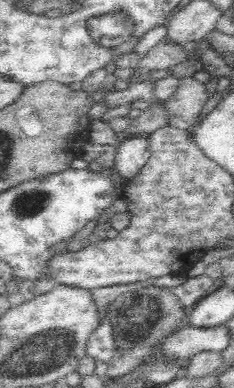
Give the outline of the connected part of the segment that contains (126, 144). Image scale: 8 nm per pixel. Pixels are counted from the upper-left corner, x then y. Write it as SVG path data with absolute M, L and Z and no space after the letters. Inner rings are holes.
M130 137L120 142L115 150L115 175L120 175L126 182L134 181L150 156L151 147L146 137Z

